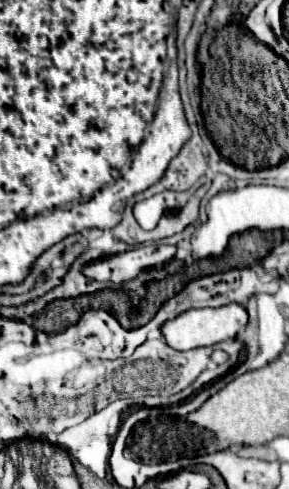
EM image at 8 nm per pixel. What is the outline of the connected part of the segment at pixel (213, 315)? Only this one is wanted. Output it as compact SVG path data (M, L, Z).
M227 304L227 306L219 306L219 308L191 308L183 314L179 314L173 320L167 320L161 326L161 332L167 340L167 344L175 350L191 350L191 348L199 348L199 346L211 346L217 344L221 340L229 340L235 338L237 332L247 324L247 312L241 304Z

